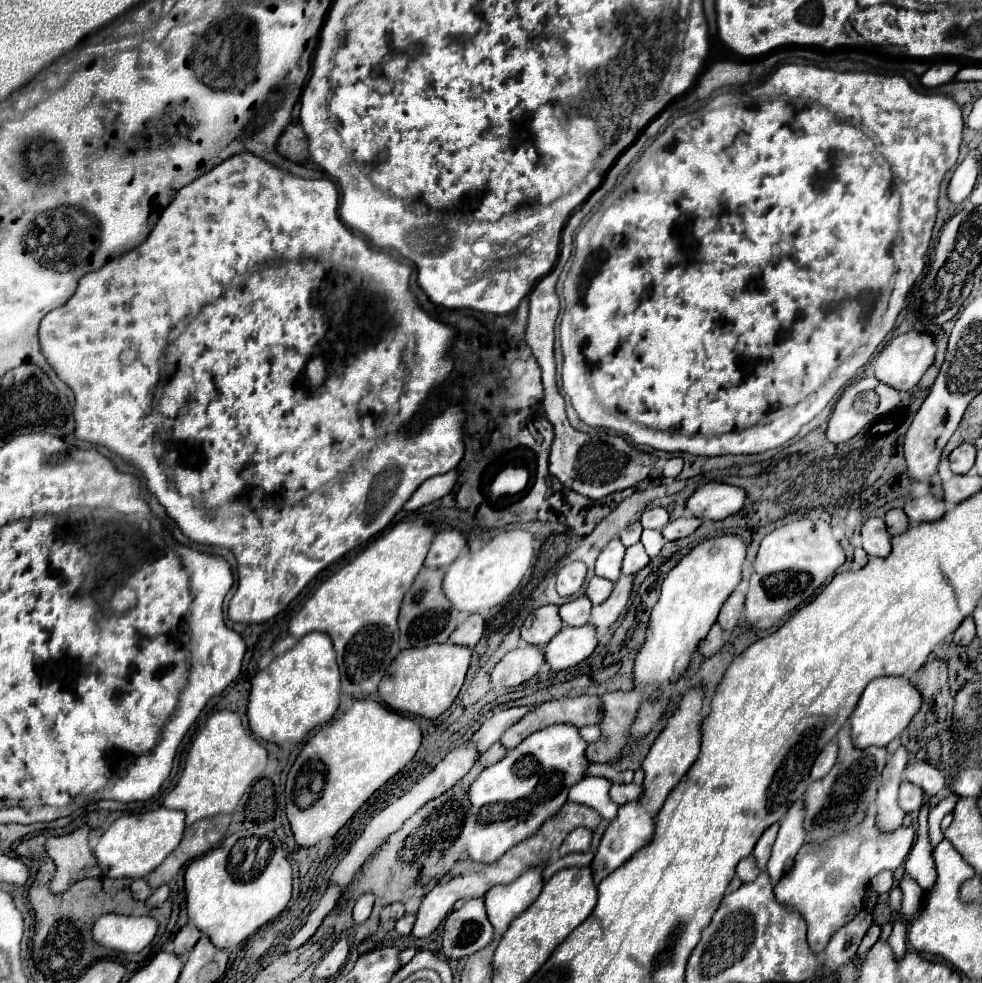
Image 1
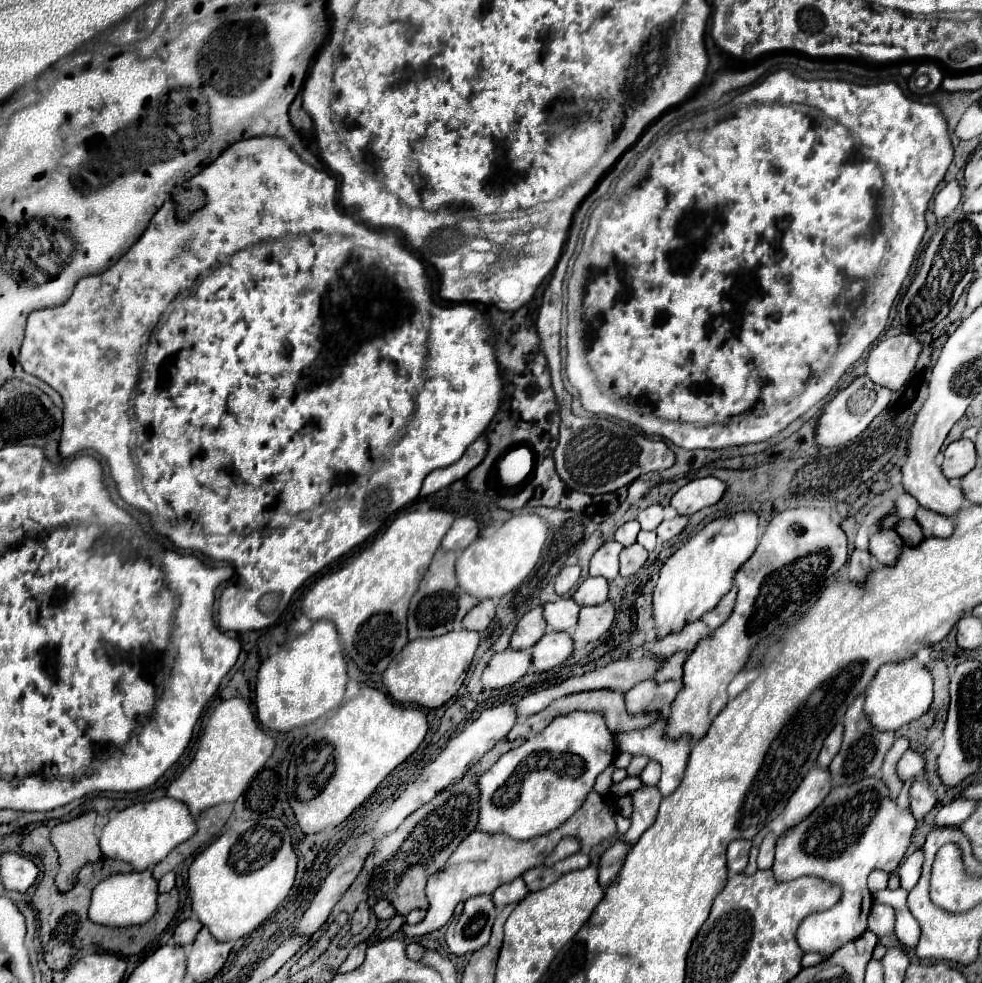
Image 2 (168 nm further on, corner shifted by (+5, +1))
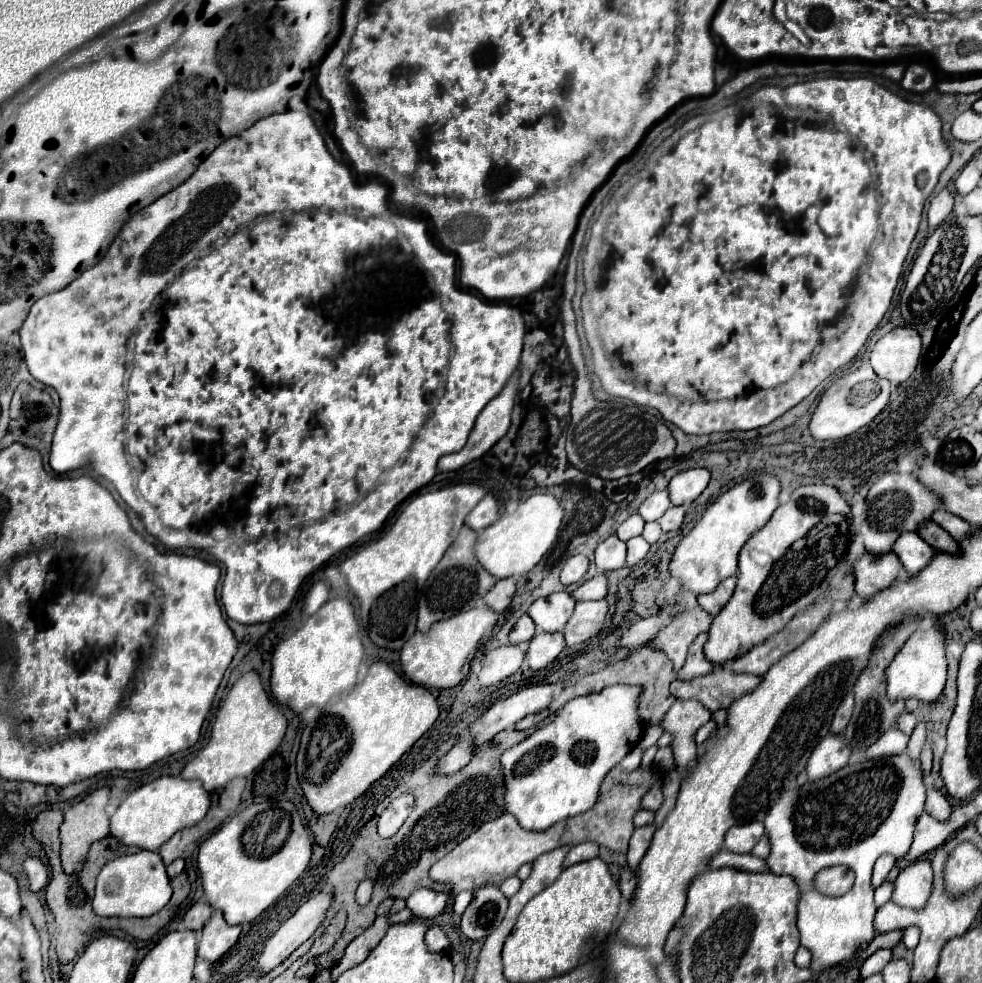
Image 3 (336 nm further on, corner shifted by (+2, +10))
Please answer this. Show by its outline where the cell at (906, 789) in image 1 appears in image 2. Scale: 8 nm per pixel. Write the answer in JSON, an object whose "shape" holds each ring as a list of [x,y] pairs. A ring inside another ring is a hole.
{"shape":[[[919,779],[911,785],[909,801],[911,801],[911,813],[915,819],[923,819],[937,805],[937,799],[925,779]]]}

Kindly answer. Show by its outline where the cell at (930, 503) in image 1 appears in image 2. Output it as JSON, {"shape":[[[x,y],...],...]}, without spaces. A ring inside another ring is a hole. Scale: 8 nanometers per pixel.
{"shape":[[[919,507],[915,519],[921,525],[921,529],[923,529],[925,535],[949,537],[953,533],[953,519],[951,517],[943,517],[941,513],[931,513],[929,509]]]}

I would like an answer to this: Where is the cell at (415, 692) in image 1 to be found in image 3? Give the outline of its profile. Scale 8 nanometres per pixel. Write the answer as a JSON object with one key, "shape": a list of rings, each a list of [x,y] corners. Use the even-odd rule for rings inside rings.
{"shape":[[[482,606],[458,616],[450,616],[450,620],[440,620],[426,634],[416,632],[400,650],[400,664],[406,678],[424,688],[452,688],[460,684],[468,674],[470,654],[478,650],[484,634],[494,628],[496,622],[498,614],[492,608]]]}

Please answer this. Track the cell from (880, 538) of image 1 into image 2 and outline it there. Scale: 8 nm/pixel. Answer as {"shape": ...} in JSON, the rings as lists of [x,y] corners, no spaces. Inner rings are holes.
{"shape":[[[879,527],[879,531],[875,531],[869,539],[869,553],[875,557],[877,565],[893,565],[901,545],[903,539],[893,529]]]}

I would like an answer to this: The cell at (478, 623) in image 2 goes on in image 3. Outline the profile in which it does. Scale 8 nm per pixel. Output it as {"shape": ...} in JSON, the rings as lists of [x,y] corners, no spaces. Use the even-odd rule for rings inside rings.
{"shape":[[[502,578],[494,584],[494,588],[484,596],[486,600],[486,606],[490,606],[492,610],[496,612],[504,612],[510,602],[512,602],[512,596],[516,592],[516,578]]]}

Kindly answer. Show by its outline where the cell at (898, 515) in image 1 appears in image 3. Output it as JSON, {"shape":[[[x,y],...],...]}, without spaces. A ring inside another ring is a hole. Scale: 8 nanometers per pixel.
{"shape":[[[926,522],[922,524],[920,528],[920,538],[926,540],[930,546],[934,546],[938,552],[946,552],[946,554],[958,554],[960,552],[960,546],[958,542],[944,530],[940,528],[938,524],[934,522]]]}

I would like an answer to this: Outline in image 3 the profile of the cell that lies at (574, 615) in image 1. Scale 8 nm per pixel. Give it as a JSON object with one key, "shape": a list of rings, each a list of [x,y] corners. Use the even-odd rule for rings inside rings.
{"shape":[[[556,592],[546,598],[538,598],[528,616],[534,620],[538,632],[558,632],[564,628],[566,620],[572,616],[576,600],[568,592]]]}

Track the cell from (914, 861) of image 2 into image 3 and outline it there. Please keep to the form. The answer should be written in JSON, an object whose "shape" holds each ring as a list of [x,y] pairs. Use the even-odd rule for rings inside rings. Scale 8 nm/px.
{"shape":[[[920,858],[894,880],[892,902],[904,908],[924,908],[934,884],[934,872],[928,858]]]}

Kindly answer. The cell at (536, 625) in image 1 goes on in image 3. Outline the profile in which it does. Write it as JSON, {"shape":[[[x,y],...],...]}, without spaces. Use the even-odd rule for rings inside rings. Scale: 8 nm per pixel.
{"shape":[[[528,614],[520,616],[520,620],[516,622],[516,626],[510,632],[510,642],[512,644],[524,644],[534,636],[534,622]]]}

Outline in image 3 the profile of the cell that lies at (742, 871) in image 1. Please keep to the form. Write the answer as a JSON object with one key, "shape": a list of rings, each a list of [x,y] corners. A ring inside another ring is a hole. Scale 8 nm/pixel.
{"shape":[[[762,822],[732,826],[726,832],[724,848],[730,850],[730,852],[736,852],[736,854],[750,854],[750,850],[754,848],[754,844],[760,840],[762,834],[764,834],[764,824]]]}

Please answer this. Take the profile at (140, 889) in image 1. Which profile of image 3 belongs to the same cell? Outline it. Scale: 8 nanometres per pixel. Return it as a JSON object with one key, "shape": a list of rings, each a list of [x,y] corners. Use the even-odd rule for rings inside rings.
{"shape":[[[140,850],[136,854],[120,856],[116,860],[110,860],[102,872],[98,874],[96,884],[96,896],[94,896],[94,912],[98,916],[152,916],[160,912],[172,896],[172,888],[168,884],[166,866],[162,862],[162,856],[158,852],[146,852]]]}

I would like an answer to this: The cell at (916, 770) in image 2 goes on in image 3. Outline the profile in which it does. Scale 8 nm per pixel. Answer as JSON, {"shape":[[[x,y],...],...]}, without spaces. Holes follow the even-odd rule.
{"shape":[[[890,728],[890,732],[884,732],[874,744],[870,744],[870,748],[866,748],[866,754],[868,758],[892,756],[904,752],[906,744],[908,744],[908,736],[898,728]]]}

